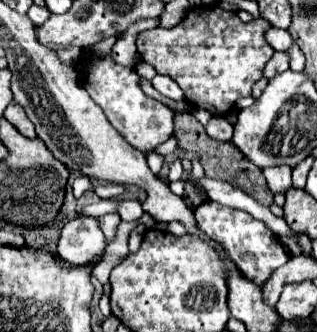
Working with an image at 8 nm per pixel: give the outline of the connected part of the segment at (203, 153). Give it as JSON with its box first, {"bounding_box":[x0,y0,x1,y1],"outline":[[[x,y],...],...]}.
{"bounding_box":[174,113,274,207],"outline":[[[176,113],[174,123],[176,123],[174,135],[178,139],[178,147],[182,151],[190,151],[190,153],[196,153],[200,157],[200,163],[204,167],[206,177],[230,183],[230,185],[242,189],[244,193],[248,193],[250,197],[254,197],[258,203],[266,205],[266,207],[270,207],[274,203],[274,195],[272,195],[272,191],[268,191],[262,169],[258,169],[254,163],[248,163],[248,159],[244,159],[244,155],[240,153],[238,147],[234,147],[234,143],[230,143],[230,141],[224,143],[224,141],[210,139],[204,131],[204,125],[200,125],[190,113]]]}

